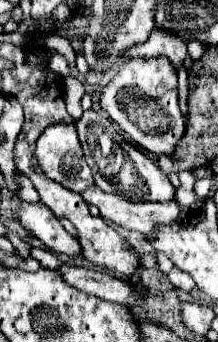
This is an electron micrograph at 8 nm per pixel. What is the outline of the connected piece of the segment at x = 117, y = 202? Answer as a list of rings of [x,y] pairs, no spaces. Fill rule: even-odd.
[[[91,186],[83,192],[85,202],[95,204],[105,220],[111,220],[111,226],[137,230],[141,234],[151,232],[155,226],[171,224],[179,220],[179,204],[175,200],[163,204],[151,202],[129,202],[125,198],[103,192],[97,186]]]

